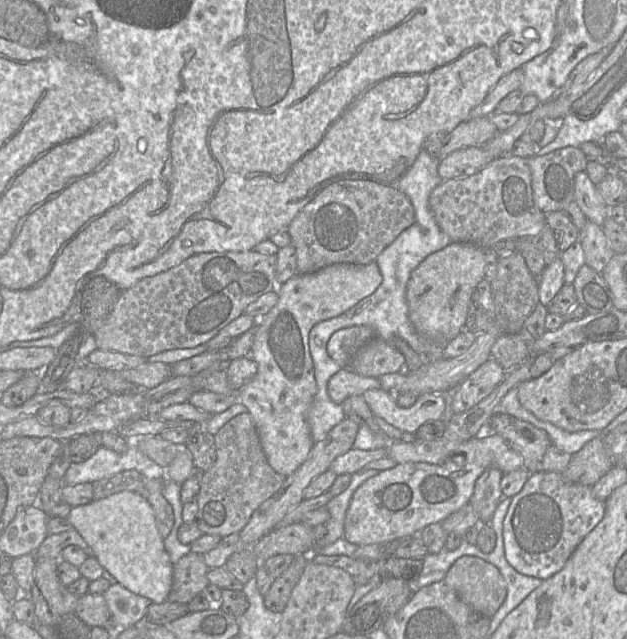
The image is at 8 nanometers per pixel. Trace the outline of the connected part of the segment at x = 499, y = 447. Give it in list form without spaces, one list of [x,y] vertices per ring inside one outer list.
[[[485,432],[480,436],[473,437],[469,440],[462,442],[456,452],[447,458],[443,463],[440,464],[429,464],[429,463],[403,463],[397,464],[394,468],[380,471],[377,475],[367,479],[353,494],[348,509],[346,511],[345,520],[344,520],[344,534],[343,539],[348,542],[355,544],[357,546],[365,546],[369,544],[378,544],[385,543],[397,539],[403,539],[407,537],[416,537],[425,527],[434,524],[443,522],[448,516],[458,511],[460,508],[465,506],[470,502],[470,499],[474,492],[474,486],[476,480],[481,476],[481,474],[488,468],[494,467],[499,469],[503,474],[518,470],[523,468],[523,459],[522,457],[512,450],[506,442],[502,439],[501,436],[492,432]]]

